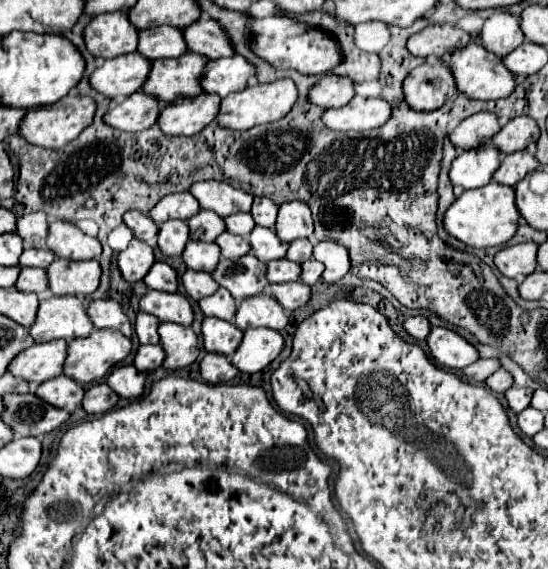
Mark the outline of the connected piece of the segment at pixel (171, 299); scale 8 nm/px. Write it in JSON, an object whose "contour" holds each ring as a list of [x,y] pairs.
{"contour":[[[148,291],[140,299],[140,311],[156,315],[160,321],[172,321],[180,325],[192,325],[194,311],[186,295],[182,293],[158,293]]]}

